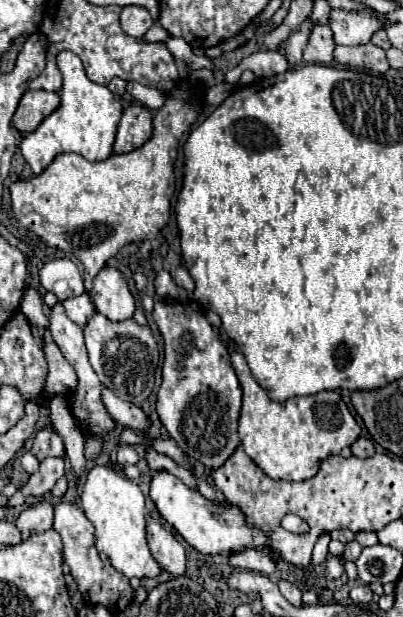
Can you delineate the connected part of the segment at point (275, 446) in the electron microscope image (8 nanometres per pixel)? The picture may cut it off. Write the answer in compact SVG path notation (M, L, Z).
M233 353L231 363L243 387L243 407L239 417L241 447L267 477L277 481L311 479L325 459L341 455L343 447L351 447L359 437L361 429L337 391L321 391L317 395L293 397L285 403L277 403L271 401L253 379L241 353Z

